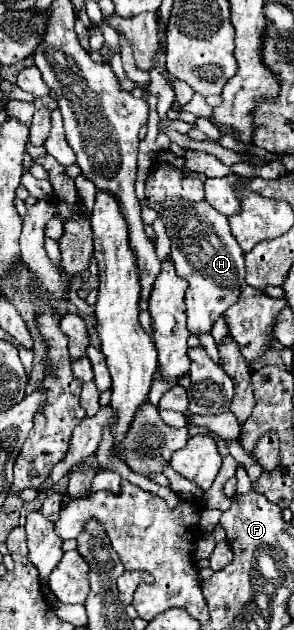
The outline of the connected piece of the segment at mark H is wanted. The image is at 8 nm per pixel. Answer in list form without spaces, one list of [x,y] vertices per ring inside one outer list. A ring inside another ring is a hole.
[[[173,200],[169,208],[159,208],[159,212],[167,224],[177,274],[189,282],[189,292],[185,294],[187,328],[193,336],[211,334],[213,324],[237,300],[239,288],[245,282],[243,250],[233,238],[227,218],[207,202],[189,204],[187,200]]]

